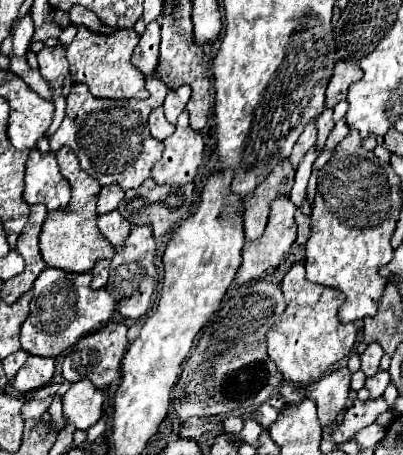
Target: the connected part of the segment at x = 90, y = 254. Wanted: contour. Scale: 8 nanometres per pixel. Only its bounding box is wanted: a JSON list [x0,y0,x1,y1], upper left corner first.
[39,147,115,273]

